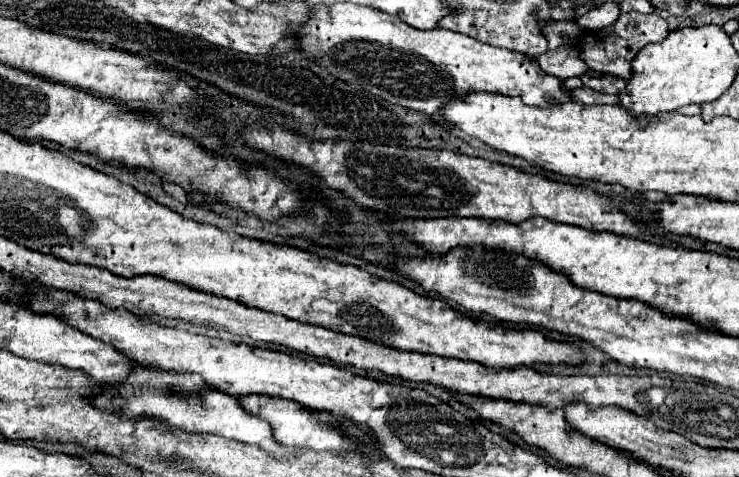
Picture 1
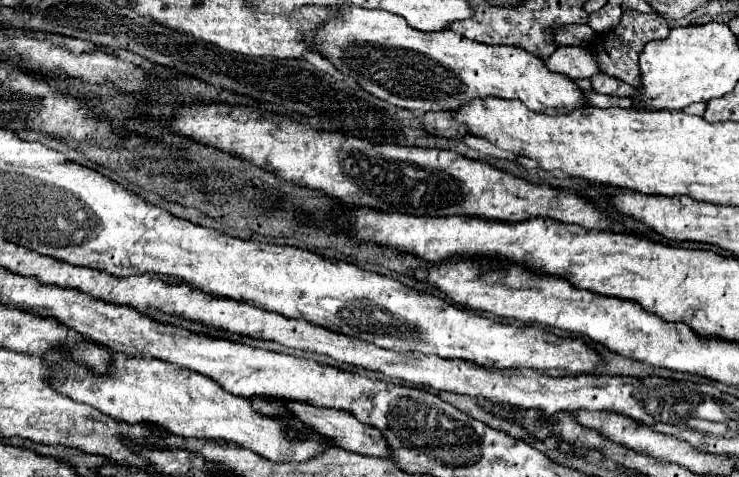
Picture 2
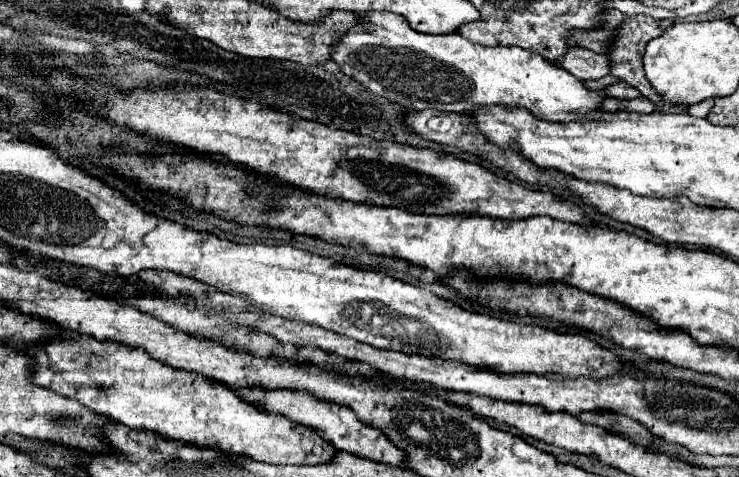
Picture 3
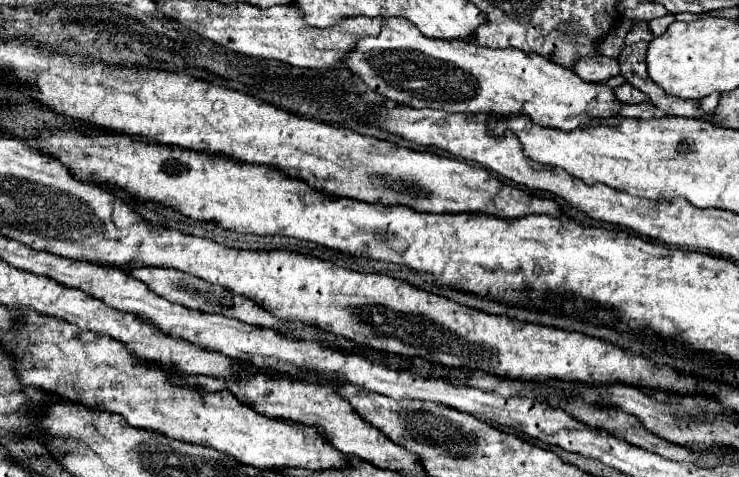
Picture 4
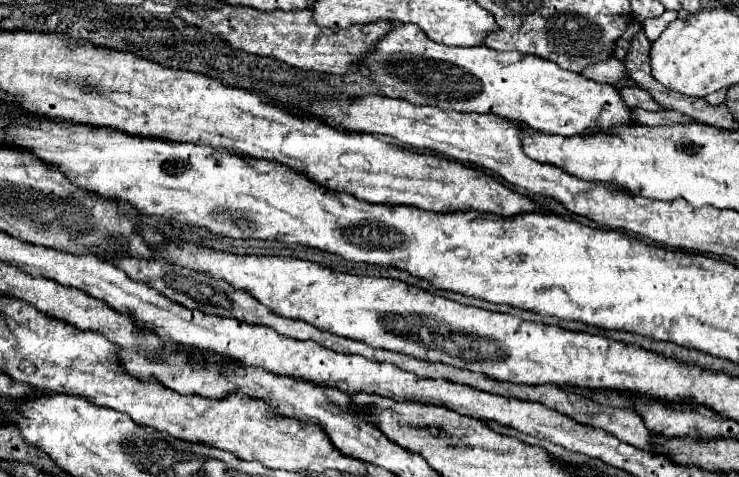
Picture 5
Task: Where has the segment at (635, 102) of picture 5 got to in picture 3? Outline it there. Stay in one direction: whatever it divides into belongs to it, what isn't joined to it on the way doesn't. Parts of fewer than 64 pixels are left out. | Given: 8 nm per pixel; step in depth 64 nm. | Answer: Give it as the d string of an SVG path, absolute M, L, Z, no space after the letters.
M626 82L610 84L604 88L604 92L606 92L606 96L612 96L612 98L638 98L640 96L640 92Z

